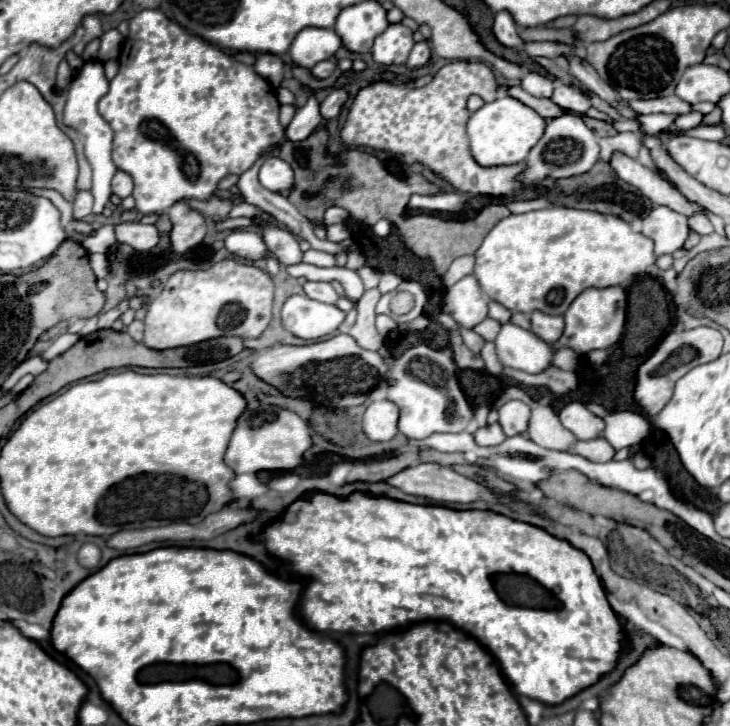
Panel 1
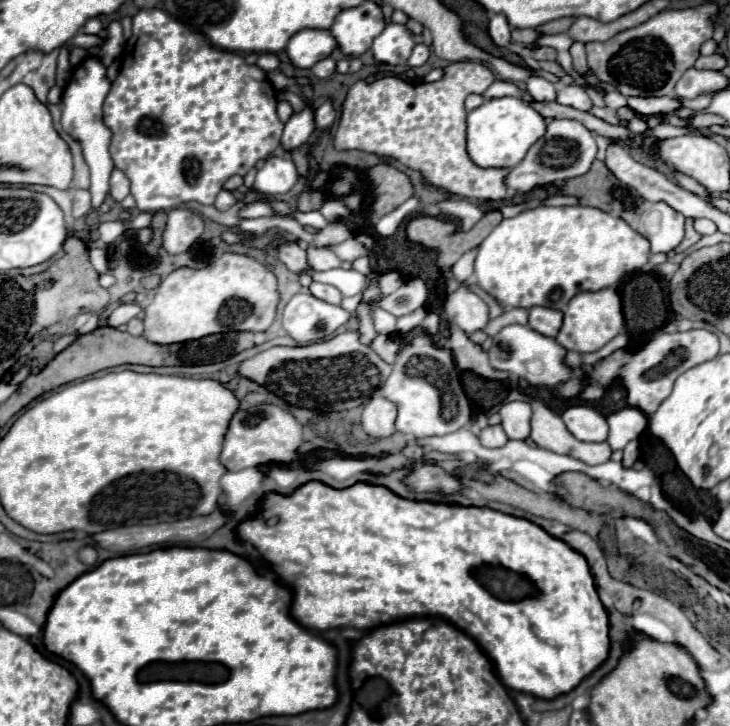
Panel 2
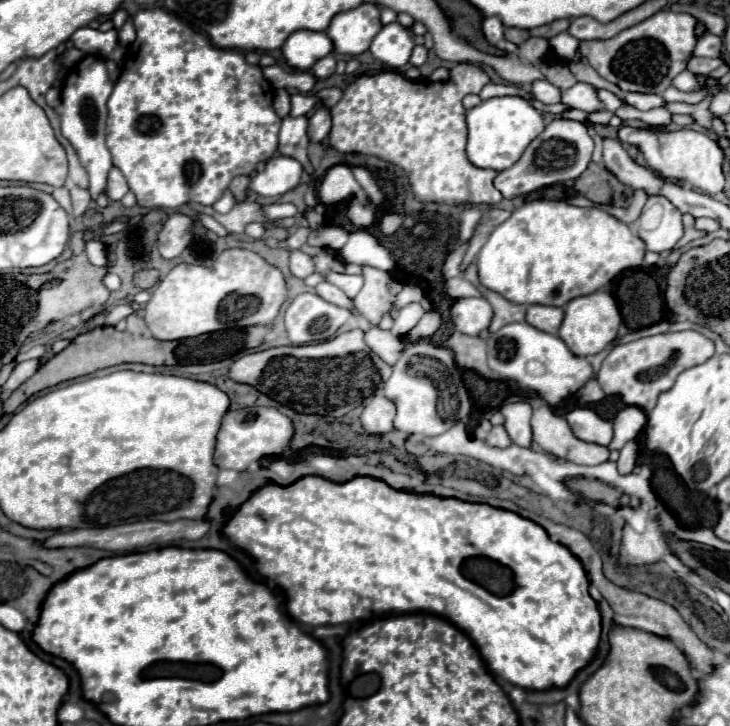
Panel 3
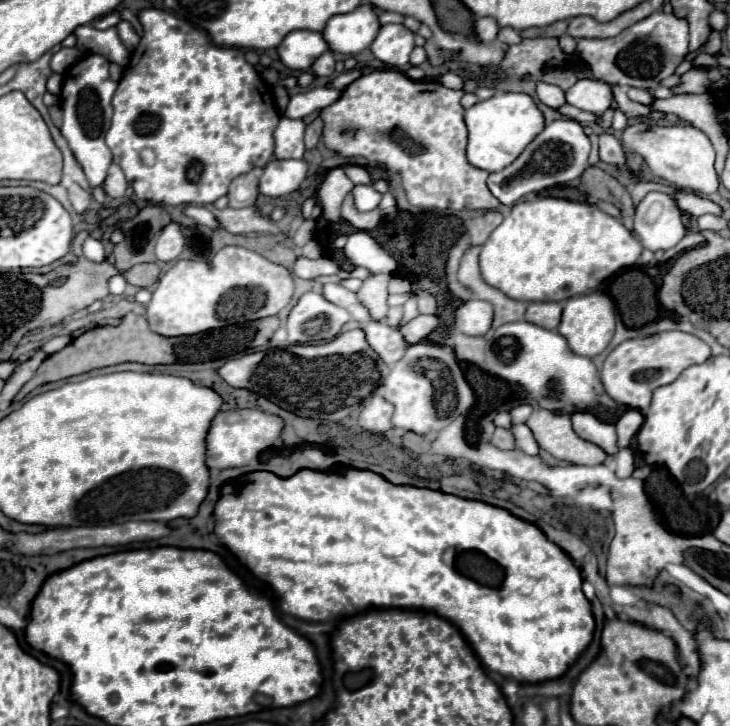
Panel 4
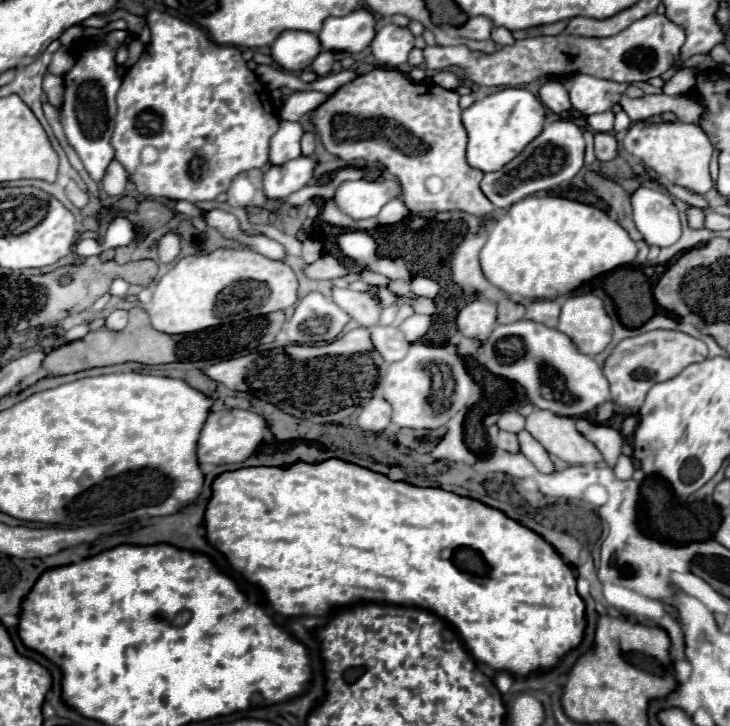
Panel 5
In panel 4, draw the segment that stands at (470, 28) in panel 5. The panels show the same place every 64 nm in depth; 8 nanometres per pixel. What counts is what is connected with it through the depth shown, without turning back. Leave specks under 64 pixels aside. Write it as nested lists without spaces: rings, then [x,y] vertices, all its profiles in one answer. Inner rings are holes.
[[[478,18],[474,28],[476,28],[478,40],[482,40],[482,42],[494,42],[498,38],[498,30],[500,30],[500,26],[494,18]]]

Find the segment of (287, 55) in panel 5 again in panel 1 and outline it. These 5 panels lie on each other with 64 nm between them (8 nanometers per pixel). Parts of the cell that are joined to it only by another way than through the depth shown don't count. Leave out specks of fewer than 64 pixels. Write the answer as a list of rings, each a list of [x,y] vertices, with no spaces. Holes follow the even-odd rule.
[[[304,28],[304,30],[296,36],[296,40],[292,42],[292,46],[290,46],[290,56],[292,56],[292,60],[294,60],[296,66],[314,68],[318,62],[332,58],[340,46],[342,46],[342,40],[340,40],[340,36],[338,36],[332,28]]]

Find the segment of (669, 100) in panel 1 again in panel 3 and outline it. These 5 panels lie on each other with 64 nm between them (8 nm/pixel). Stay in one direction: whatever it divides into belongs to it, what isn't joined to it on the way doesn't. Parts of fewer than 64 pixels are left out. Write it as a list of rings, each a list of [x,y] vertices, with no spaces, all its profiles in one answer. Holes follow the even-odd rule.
[[[626,94],[626,104],[638,108],[638,110],[652,110],[652,108],[664,108],[666,106],[666,100],[658,94]]]

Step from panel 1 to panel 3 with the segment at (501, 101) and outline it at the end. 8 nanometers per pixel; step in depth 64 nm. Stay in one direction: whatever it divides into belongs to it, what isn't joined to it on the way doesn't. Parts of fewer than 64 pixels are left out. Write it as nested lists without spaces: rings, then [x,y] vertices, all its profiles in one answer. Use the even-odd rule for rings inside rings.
[[[502,96],[502,98],[490,98],[482,102],[476,108],[470,108],[466,112],[468,122],[468,146],[466,154],[468,160],[478,168],[492,168],[492,170],[506,170],[514,166],[526,146],[544,132],[544,120],[542,114],[520,96]]]

